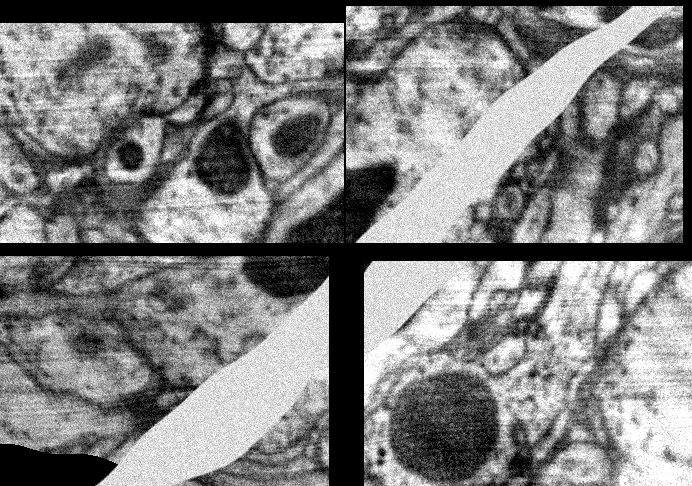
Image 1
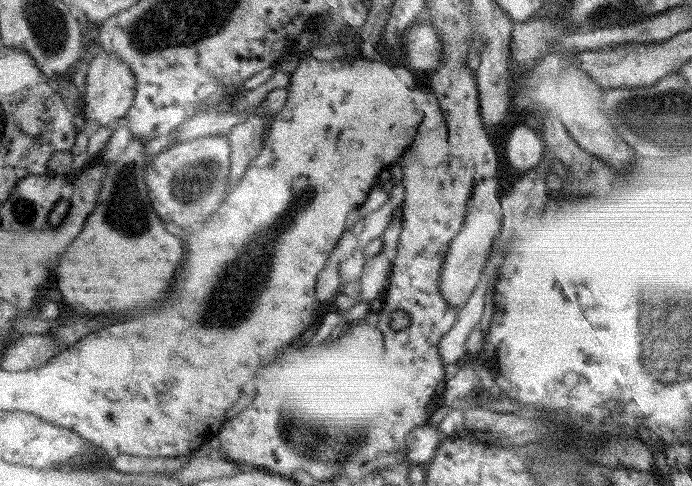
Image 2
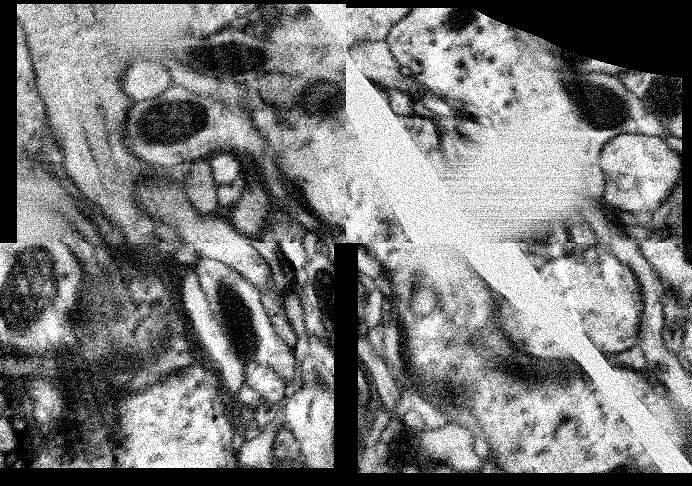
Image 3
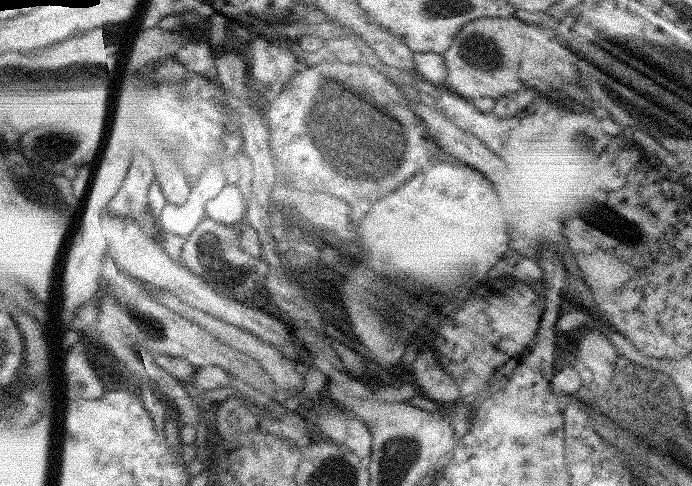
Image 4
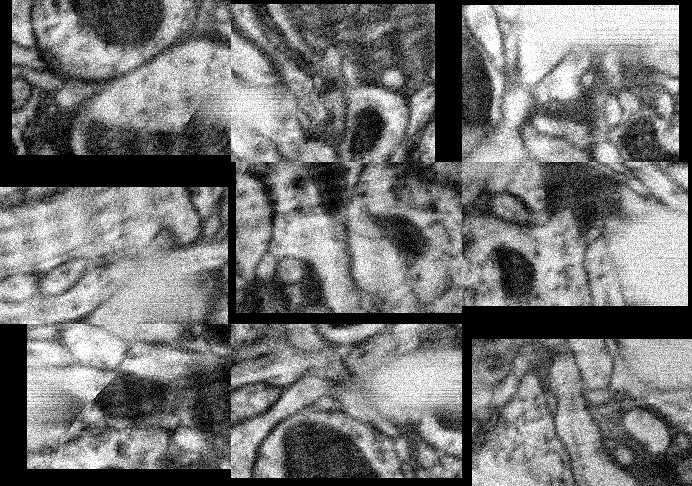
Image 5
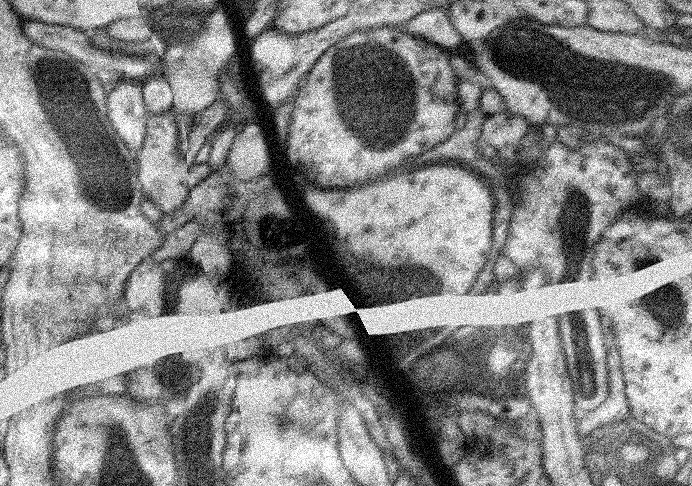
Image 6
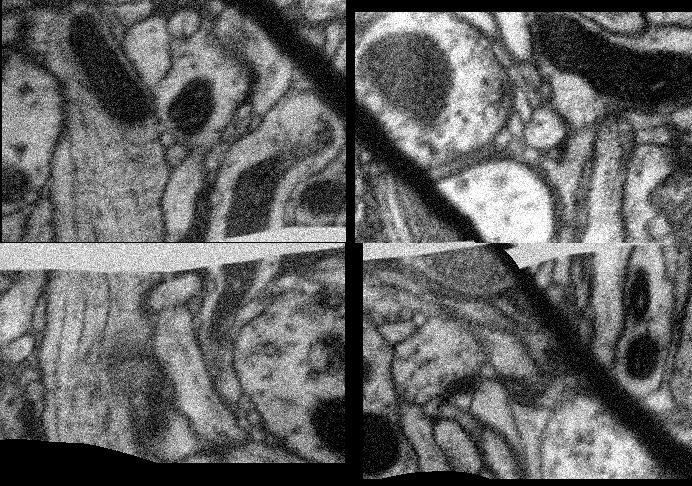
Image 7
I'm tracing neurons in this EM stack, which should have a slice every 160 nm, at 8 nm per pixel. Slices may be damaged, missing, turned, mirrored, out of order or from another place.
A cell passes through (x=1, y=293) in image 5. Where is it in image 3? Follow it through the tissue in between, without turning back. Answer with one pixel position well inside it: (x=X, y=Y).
(x=144, y=80)

